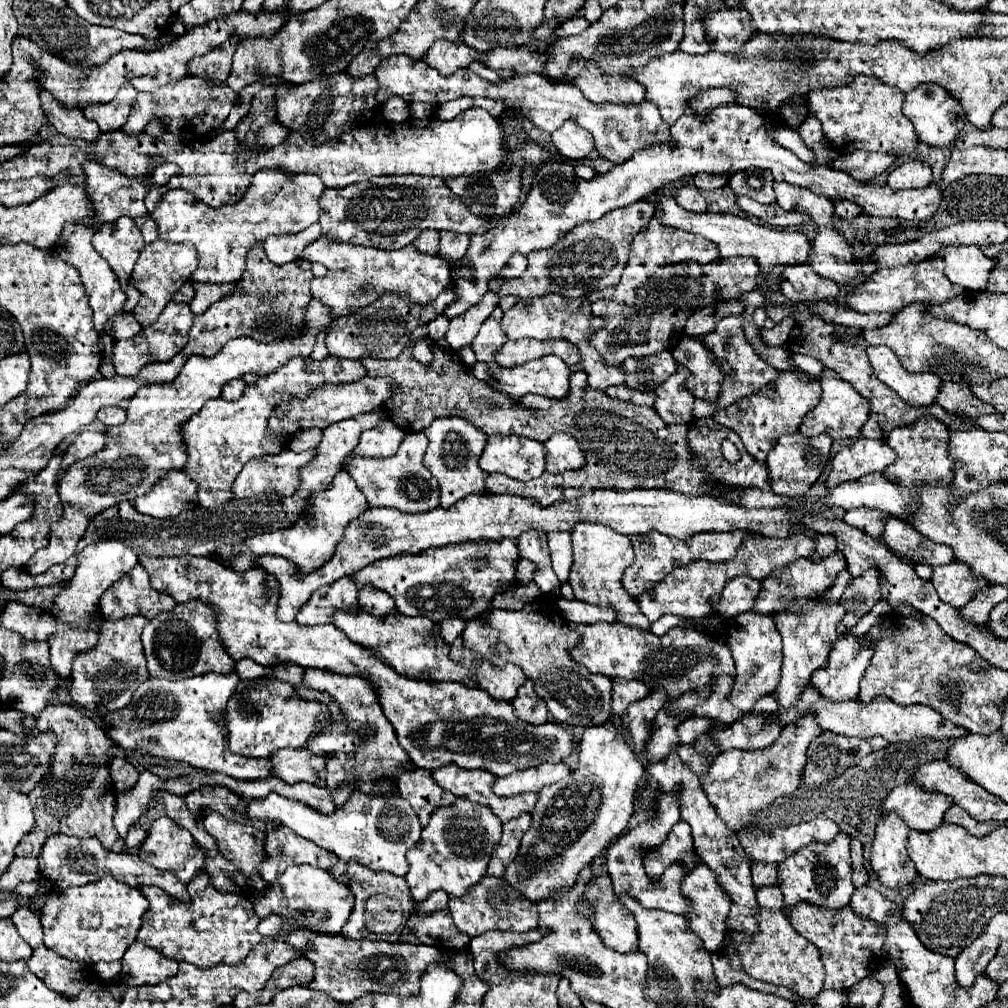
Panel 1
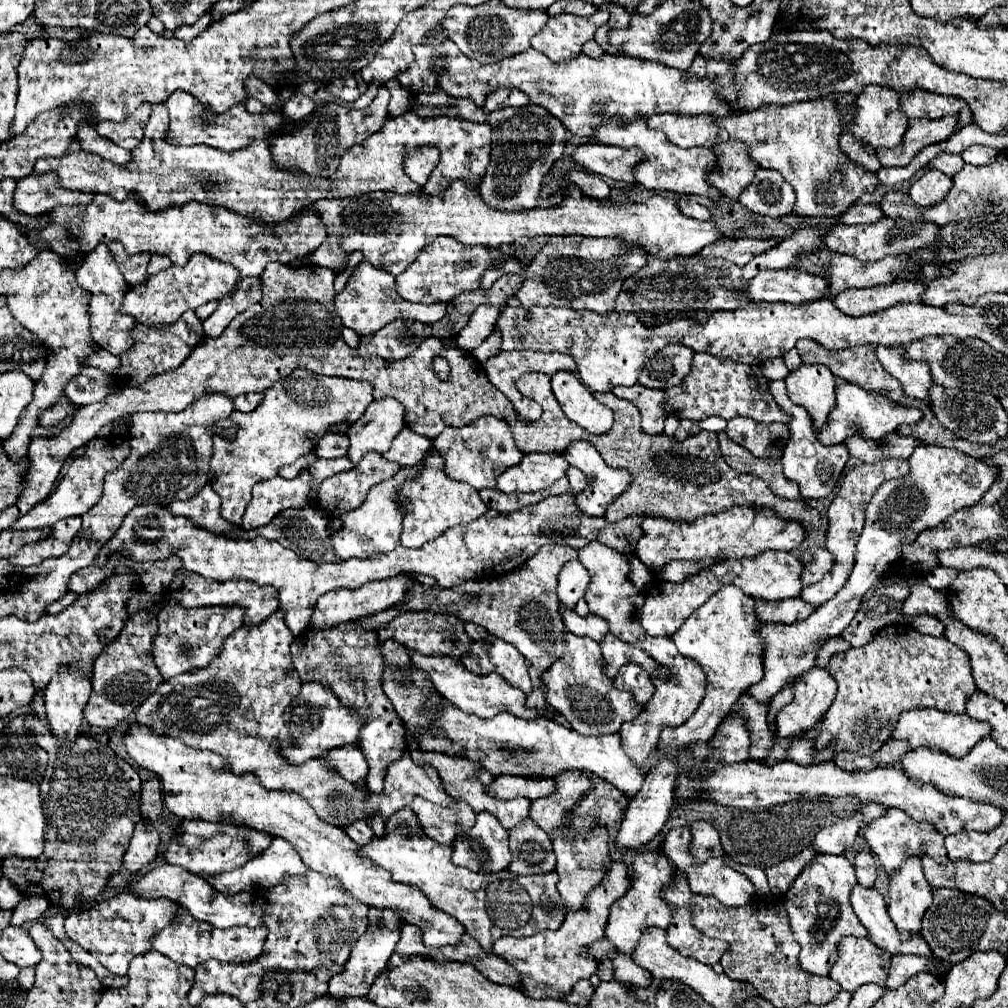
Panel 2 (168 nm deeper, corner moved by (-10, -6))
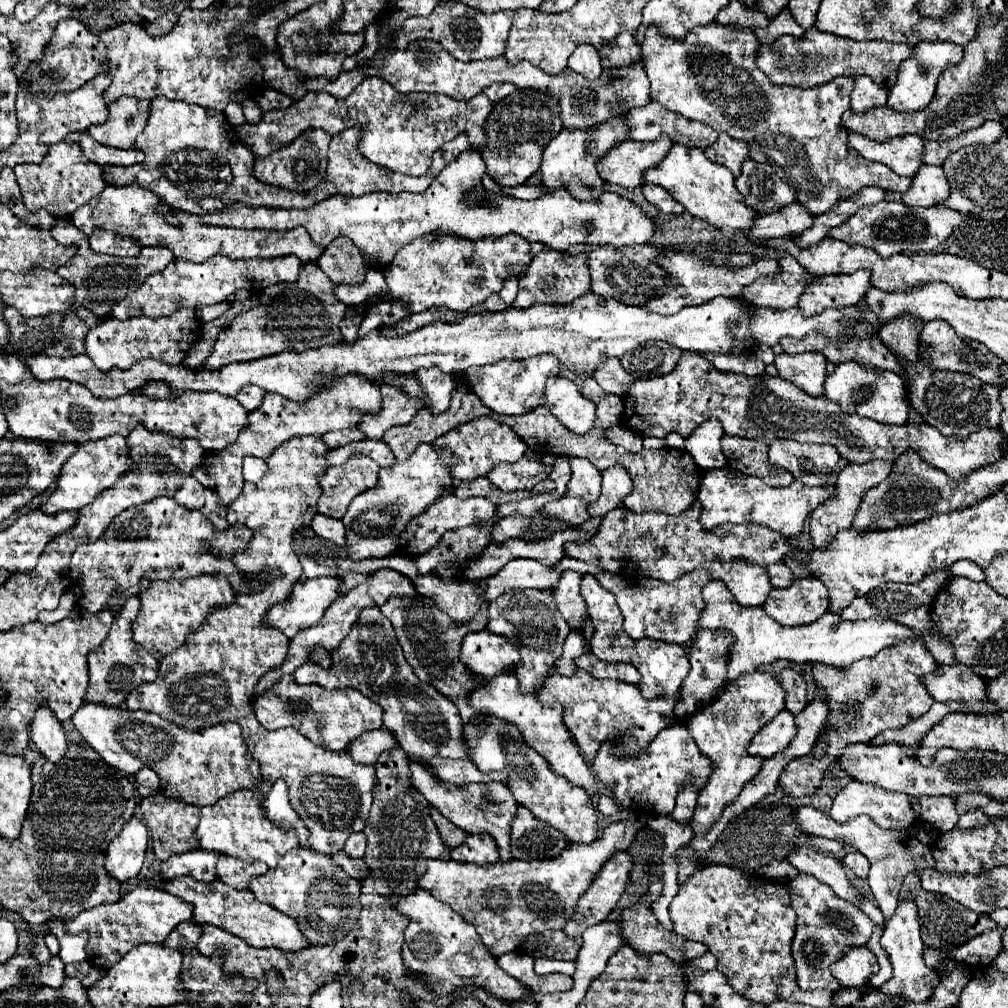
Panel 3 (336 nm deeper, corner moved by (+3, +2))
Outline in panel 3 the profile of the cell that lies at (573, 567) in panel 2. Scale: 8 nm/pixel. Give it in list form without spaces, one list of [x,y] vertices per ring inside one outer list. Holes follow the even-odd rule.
[[[566,571],[566,573],[562,573],[562,577],[556,585],[556,593],[554,593],[558,611],[564,615],[570,629],[578,629],[578,631],[582,631],[584,621],[590,619],[588,605],[586,605],[584,597],[580,595],[580,581],[582,581],[580,573]]]

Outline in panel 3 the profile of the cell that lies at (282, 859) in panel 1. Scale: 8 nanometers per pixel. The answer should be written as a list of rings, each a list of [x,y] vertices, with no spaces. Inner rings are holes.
[[[204,849],[188,851],[188,853],[182,853],[182,855],[176,855],[176,857],[170,857],[168,861],[164,861],[160,865],[160,877],[162,877],[162,881],[170,881],[178,875],[190,875],[196,881],[212,883],[218,879],[216,861],[218,861],[218,853],[204,851]]]

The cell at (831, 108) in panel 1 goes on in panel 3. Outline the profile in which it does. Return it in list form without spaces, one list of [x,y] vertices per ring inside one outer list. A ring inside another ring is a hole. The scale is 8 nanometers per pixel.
[[[858,77],[852,91],[852,111],[864,113],[888,101],[888,89],[880,89],[870,77]]]

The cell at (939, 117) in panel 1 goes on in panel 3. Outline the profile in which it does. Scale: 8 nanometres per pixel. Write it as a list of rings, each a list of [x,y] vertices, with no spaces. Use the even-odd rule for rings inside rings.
[[[920,41],[914,47],[912,57],[900,63],[898,81],[890,89],[890,97],[888,97],[886,105],[896,109],[896,111],[902,111],[902,113],[914,113],[916,109],[924,109],[924,105],[928,105],[934,97],[936,81],[938,81],[940,73],[958,65],[962,59],[962,51],[964,49],[960,45],[950,43],[950,41]]]

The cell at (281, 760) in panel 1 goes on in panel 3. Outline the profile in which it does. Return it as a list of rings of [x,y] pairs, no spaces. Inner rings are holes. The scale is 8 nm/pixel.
[[[378,729],[378,731],[368,731],[360,735],[356,741],[352,741],[348,753],[354,757],[354,761],[360,761],[364,765],[374,765],[384,751],[390,751],[394,747],[396,739],[392,737],[392,733]]]

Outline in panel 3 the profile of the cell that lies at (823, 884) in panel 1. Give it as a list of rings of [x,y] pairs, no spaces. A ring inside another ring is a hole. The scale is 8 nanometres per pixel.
[[[804,873],[788,881],[788,891],[792,899],[792,909],[798,915],[796,937],[792,941],[792,957],[796,963],[798,987],[802,991],[808,991],[808,989],[836,991],[838,981],[832,977],[830,965],[836,963],[846,949],[866,945],[874,931],[874,923],[856,905],[842,901],[840,897],[836,897],[836,893],[832,893],[832,889],[828,889],[828,885]]]

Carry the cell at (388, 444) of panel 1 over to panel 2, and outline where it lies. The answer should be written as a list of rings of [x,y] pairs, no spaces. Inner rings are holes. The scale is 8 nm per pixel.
[[[367,453],[361,463],[345,473],[337,473],[329,477],[329,481],[323,481],[319,487],[319,507],[327,511],[327,515],[337,517],[345,513],[347,509],[355,509],[365,499],[367,491],[385,481],[391,479],[401,465],[387,461],[381,453]]]

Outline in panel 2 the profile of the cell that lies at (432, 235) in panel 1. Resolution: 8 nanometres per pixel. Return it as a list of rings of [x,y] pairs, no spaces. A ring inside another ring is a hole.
[[[437,237],[431,245],[427,245],[421,255],[401,273],[397,275],[397,291],[407,301],[421,301],[421,303],[435,303],[445,301],[449,303],[455,295],[463,291],[473,291],[479,287],[481,273],[491,269],[491,257],[487,255],[487,247],[477,245],[461,245],[453,237]]]

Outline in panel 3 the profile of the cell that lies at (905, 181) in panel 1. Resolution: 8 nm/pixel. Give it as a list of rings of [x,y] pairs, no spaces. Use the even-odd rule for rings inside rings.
[[[922,165],[912,177],[910,189],[902,195],[902,201],[910,207],[934,207],[948,199],[950,183],[942,167]]]

